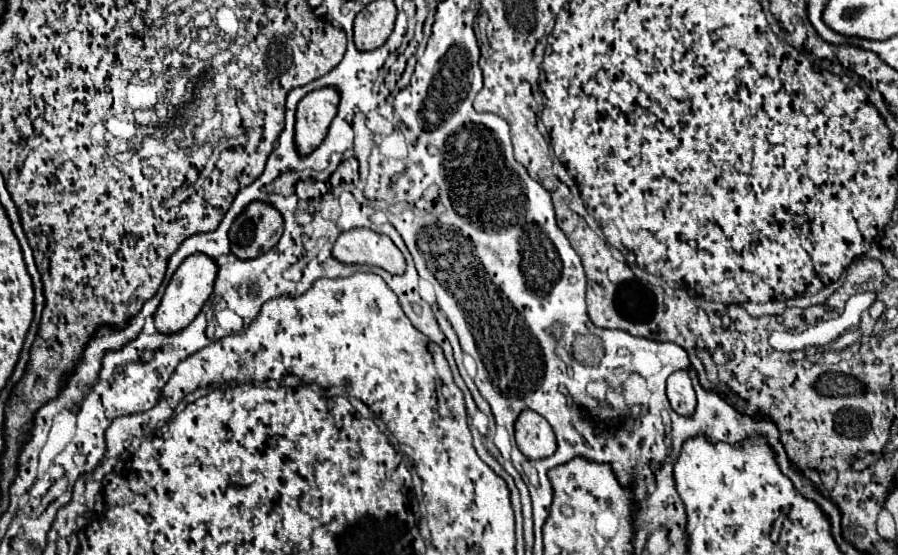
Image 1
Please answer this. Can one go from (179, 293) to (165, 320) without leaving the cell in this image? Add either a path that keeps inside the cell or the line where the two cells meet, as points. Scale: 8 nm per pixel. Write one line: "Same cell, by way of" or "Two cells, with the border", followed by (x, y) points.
Same cell, by way of (172, 307)

